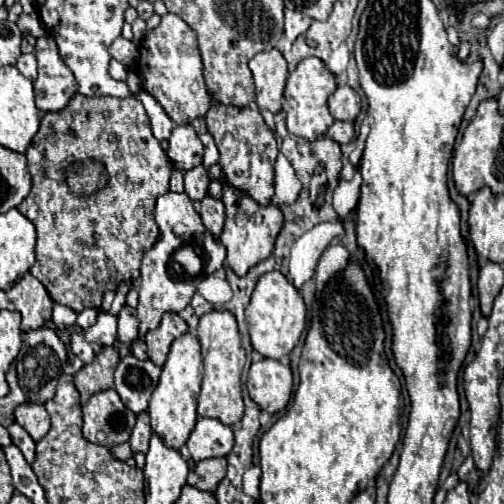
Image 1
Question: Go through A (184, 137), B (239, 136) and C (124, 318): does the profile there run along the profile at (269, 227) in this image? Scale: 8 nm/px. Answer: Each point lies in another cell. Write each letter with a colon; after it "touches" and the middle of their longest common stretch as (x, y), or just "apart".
A: apart
B: touches (248, 194)
C: apart

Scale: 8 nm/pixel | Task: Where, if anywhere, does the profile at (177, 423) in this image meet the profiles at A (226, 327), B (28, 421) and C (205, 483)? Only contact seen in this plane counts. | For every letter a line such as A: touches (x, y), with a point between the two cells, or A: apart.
A: touches (202, 372)
B: apart
C: apart

